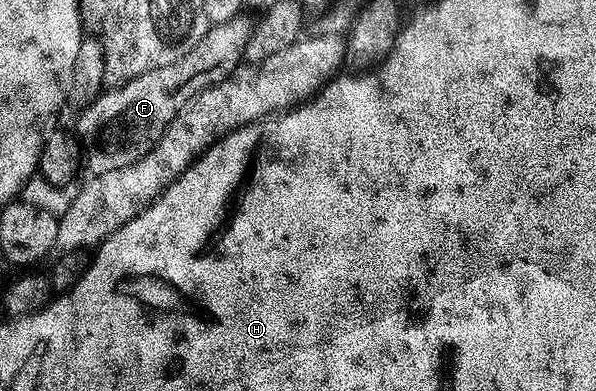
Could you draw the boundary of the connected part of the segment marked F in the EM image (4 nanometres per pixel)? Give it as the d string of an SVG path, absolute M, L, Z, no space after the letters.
M237 17L209 26L208 32L178 61L170 65L162 65L162 69L150 69L138 77L131 79L129 83L123 83L121 87L105 90L88 107L79 112L80 120L76 123L75 134L82 144L83 154L86 156L86 167L92 175L110 173L110 169L123 169L134 161L138 161L146 153L150 153L152 146L162 137L164 130L174 121L174 117L190 100L212 87L215 83L221 83L226 76L232 74L237 67L241 66L245 58L244 50L252 37L253 24L247 23L244 17Z

